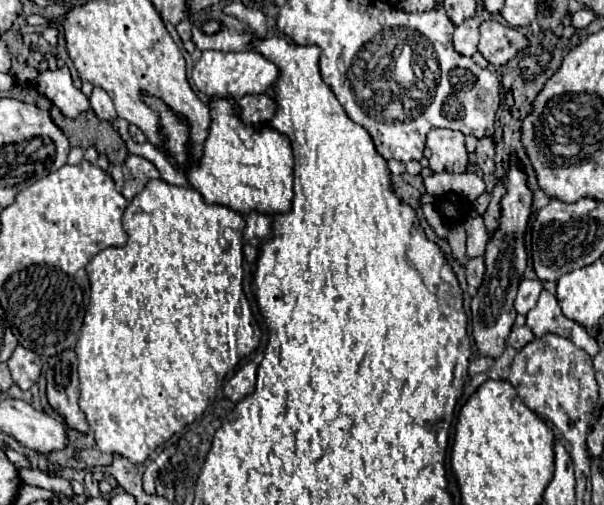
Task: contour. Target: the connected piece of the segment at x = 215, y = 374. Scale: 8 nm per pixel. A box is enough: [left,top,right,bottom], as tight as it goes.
[75,180,260,464]

